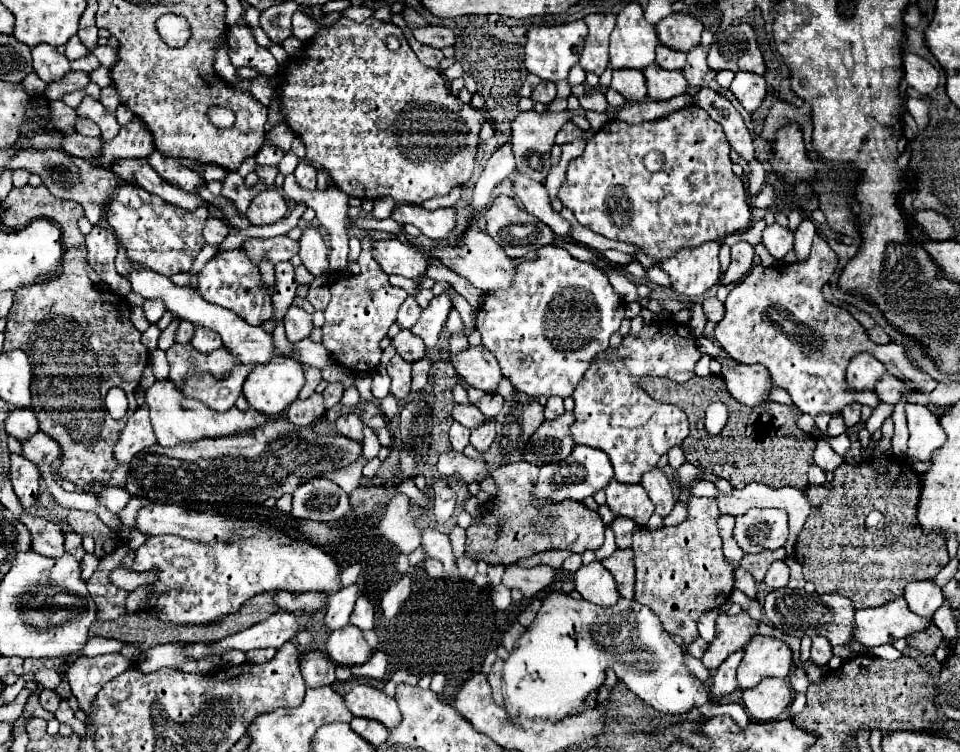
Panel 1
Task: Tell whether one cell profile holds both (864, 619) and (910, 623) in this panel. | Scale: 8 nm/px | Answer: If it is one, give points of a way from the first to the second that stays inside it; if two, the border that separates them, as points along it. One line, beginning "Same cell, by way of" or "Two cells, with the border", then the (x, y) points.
Same cell, by way of (871, 626)

